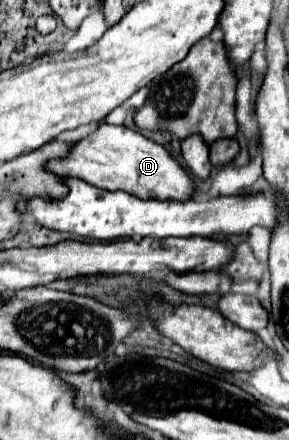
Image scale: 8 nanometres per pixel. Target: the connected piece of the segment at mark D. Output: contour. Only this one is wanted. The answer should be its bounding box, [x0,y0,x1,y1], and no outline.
[47,125,195,201]

